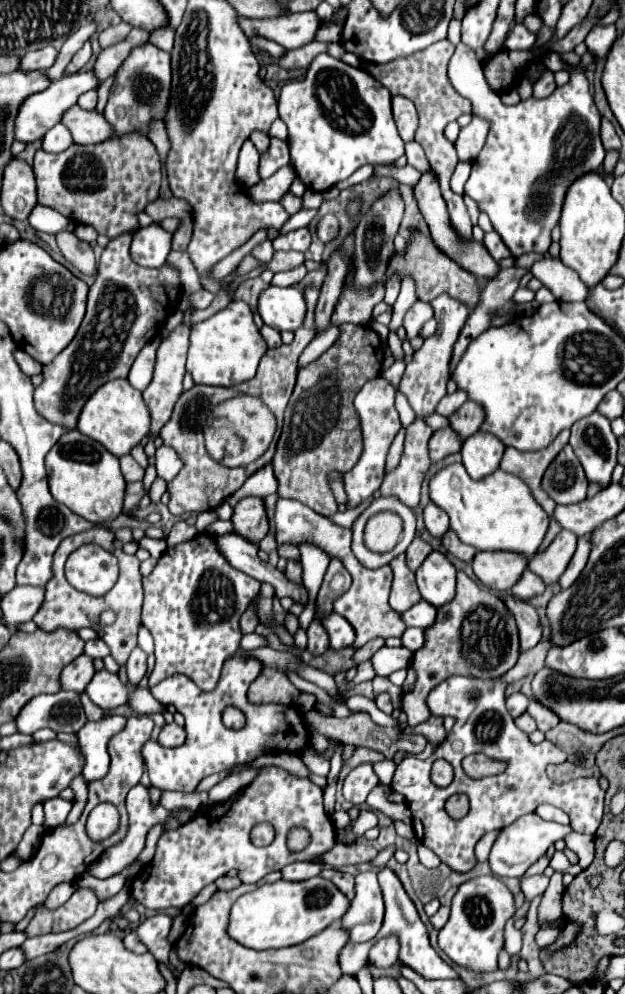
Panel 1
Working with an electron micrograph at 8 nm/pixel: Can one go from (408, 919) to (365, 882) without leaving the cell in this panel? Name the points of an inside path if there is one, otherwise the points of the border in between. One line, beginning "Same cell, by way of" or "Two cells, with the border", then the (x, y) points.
Two cells, with the border (375, 939), (382, 928), (385, 917), (385, 903), (377, 874)

